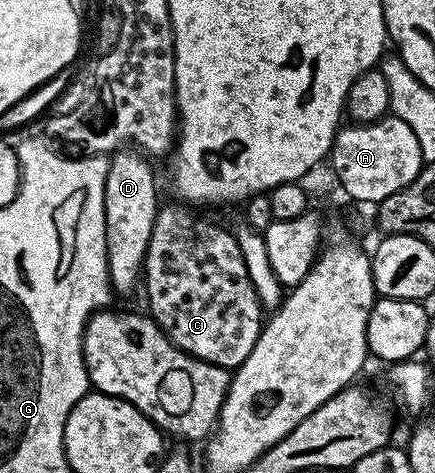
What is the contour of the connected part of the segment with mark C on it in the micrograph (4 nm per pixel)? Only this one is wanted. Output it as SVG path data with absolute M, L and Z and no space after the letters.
M164 204L157 210L148 255L144 258L142 286L148 289L147 313L182 352L220 366L223 370L235 371L242 360L250 356L254 344L258 344L260 329L266 321L266 311L254 292L254 284L250 284L250 272L246 272L235 233L231 229L223 230L218 223L208 218L199 218L192 211L195 209L187 205L175 205Z

